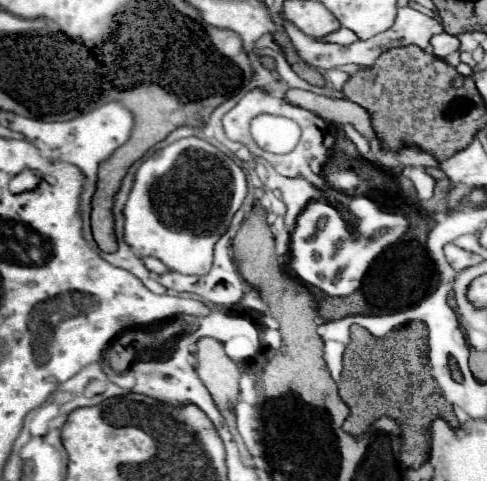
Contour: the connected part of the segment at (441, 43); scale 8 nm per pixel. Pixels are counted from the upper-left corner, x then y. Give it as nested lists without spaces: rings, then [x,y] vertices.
[[[441,32],[437,36],[431,38],[431,48],[433,48],[433,54],[439,56],[439,58],[445,58],[447,54],[459,50],[459,38],[453,36],[453,34],[447,34],[447,32]]]

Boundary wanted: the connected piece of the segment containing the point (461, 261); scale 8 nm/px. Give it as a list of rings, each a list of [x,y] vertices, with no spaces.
[[[451,244],[451,250],[445,250],[445,256],[451,262],[451,266],[457,268],[457,270],[469,266],[469,252],[459,248],[459,246],[455,246],[455,244]]]

